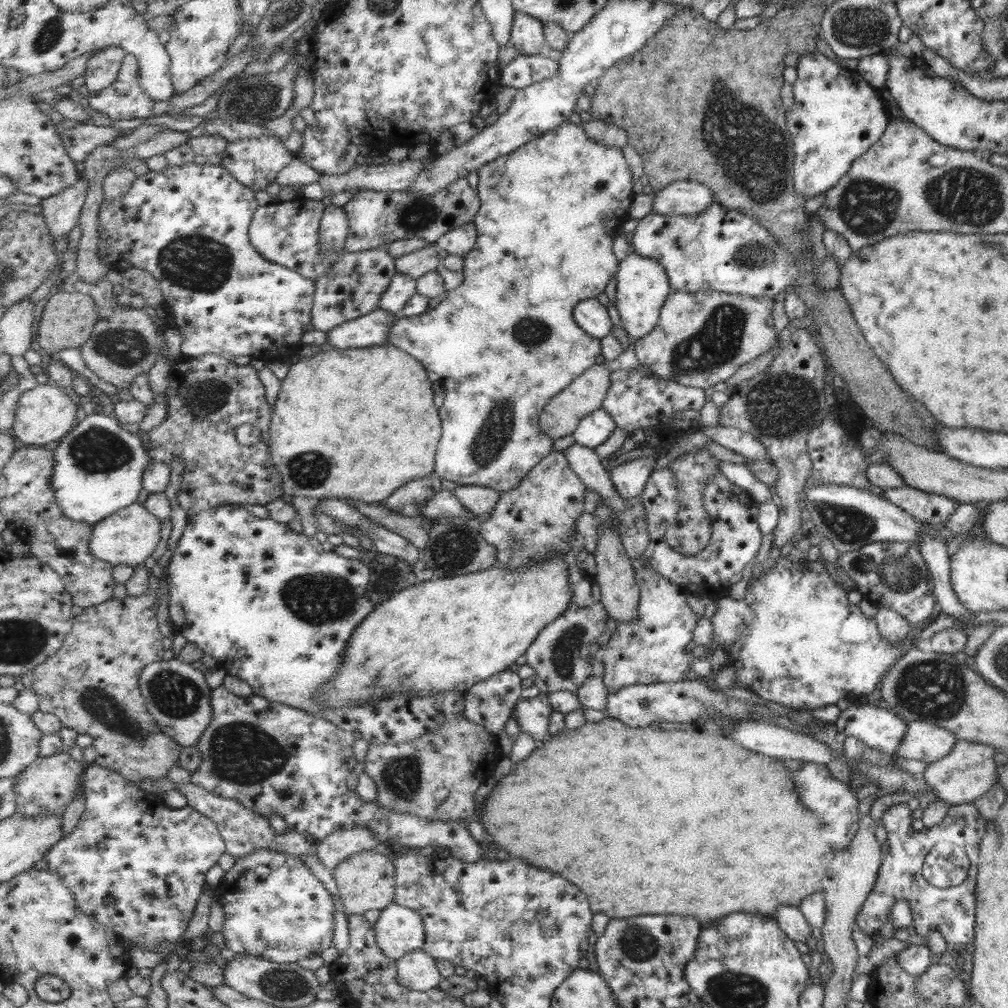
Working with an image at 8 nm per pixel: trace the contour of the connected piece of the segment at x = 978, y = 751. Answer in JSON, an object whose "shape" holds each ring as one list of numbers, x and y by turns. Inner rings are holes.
{"shape":[[957,739,943,759,927,763,922,777,930,784,934,796,947,805,963,804,974,801,996,784,996,765,993,756,997,750,985,744,972,743]]}

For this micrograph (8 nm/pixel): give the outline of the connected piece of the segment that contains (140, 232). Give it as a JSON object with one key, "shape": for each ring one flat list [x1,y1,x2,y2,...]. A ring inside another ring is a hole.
{"shape":[[195,161,184,165,168,165,161,172,149,171,143,176,138,176,132,184,131,190,121,196,120,199,105,199,100,214,100,248,98,255,111,268,124,272,129,267,142,268,151,272,160,283,165,299,165,310,168,312,175,328,183,336,181,343,181,354,183,356,221,355,227,360,233,360,236,356,248,356,255,359,262,359,266,363,271,362,292,362,299,355,300,348,304,345,302,336,313,329,313,316,311,311,314,308,316,282,303,276,295,269,287,268,282,264,275,264,255,248,250,239,250,226,254,218,254,212,258,210,259,202,254,197,255,190,249,188,242,181,237,180,229,170,220,164,213,165,207,162]]}

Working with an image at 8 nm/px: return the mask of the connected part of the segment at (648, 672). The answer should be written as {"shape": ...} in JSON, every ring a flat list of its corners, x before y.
{"shape":[[647,563,636,570,636,577,642,592,638,610,641,618,631,624,617,624,616,632,601,651,602,679,610,694,638,684,683,682,693,664,689,644,700,616,687,604,683,589]]}

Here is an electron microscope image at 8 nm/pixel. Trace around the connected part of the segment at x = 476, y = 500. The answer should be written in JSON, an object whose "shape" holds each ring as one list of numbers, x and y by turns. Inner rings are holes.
{"shape":[[456,485,454,494,463,503,463,507,473,515,492,513,500,500,501,494,493,487,481,487,477,485]]}

